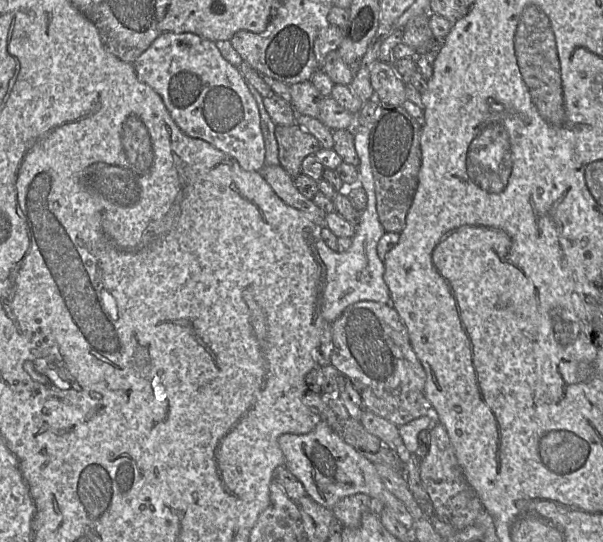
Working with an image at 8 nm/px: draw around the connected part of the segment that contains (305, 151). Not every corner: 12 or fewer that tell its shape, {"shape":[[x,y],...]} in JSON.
{"shape":[[298,123],[276,125],[279,165],[292,177],[321,149]]}

